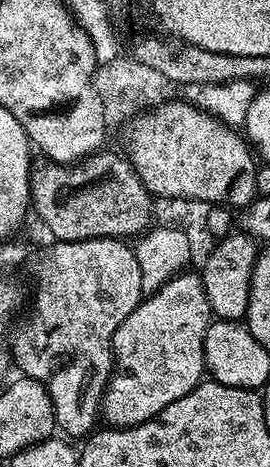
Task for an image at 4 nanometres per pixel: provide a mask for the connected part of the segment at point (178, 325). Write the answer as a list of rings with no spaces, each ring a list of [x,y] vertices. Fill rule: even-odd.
[[[179,273],[167,281],[154,294],[147,294],[132,313],[122,315],[114,331],[114,363],[118,372],[105,384],[100,404],[100,415],[107,419],[111,428],[135,427],[159,415],[165,407],[172,405],[184,393],[203,382],[206,371],[204,337],[212,322],[208,297],[197,274]]]

